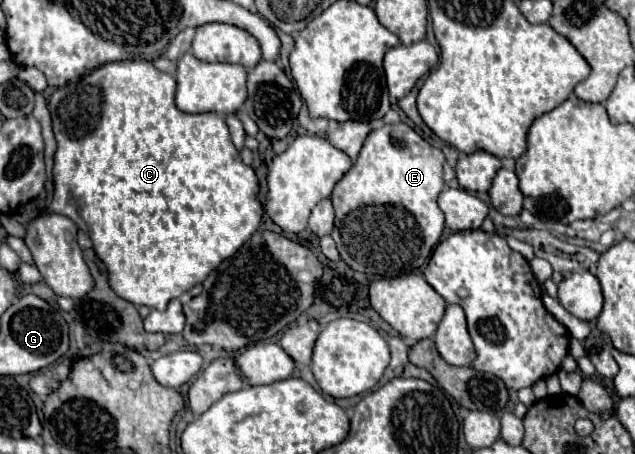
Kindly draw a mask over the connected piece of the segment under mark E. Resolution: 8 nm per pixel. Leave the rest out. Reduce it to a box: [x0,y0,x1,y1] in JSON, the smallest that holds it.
[330,123,444,277]

